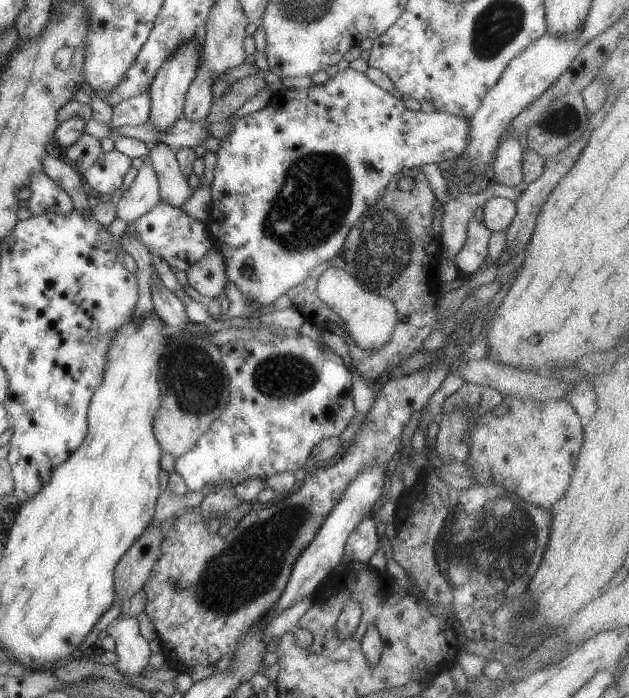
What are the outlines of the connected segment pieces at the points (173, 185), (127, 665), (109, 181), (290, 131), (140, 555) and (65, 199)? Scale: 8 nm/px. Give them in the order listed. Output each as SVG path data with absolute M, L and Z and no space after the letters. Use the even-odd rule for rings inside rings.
M151 143L147 147L151 159L150 166L155 170L159 182L160 203L180 207L192 194L185 176L177 165L175 150L162 143Z
M117 616L107 624L107 636L113 638L115 644L114 652L118 663L114 666L129 680L142 676L143 668L147 666L149 654L151 654L148 643L143 640L139 633L138 622L133 616Z
M115 149L102 152L82 176L100 195L112 194L121 187L123 177L131 163L135 162Z
M349 67L338 70L333 74L333 78L329 78L323 84L311 83L310 86L301 88L301 90L287 89L279 98L270 100L265 108L235 120L231 124L227 136L219 140L217 152L214 153L217 162L215 162L213 182L210 184L211 202L213 202L213 206L220 208L221 216L219 216L219 220L213 220L207 230L213 246L223 256L225 276L237 287L239 292L248 295L258 308L268 307L289 288L301 284L315 266L324 266L331 256L335 256L335 252L341 250L345 232L355 224L355 220L365 212L365 208L369 208L371 204L375 204L381 198L385 186L395 174L405 168L420 168L427 164L438 164L456 159L463 153L466 137L466 120L463 118L449 116L445 112L435 111L425 114L421 110L409 111L400 99L393 98L392 94L387 94L385 90L373 84L363 73L355 72Z
M159 526L145 528L143 533L127 548L113 572L113 602L122 604L142 589L153 564L156 564L163 544Z
M33 172L25 186L31 192L25 208L32 215L67 214L72 210L71 198L43 172Z

